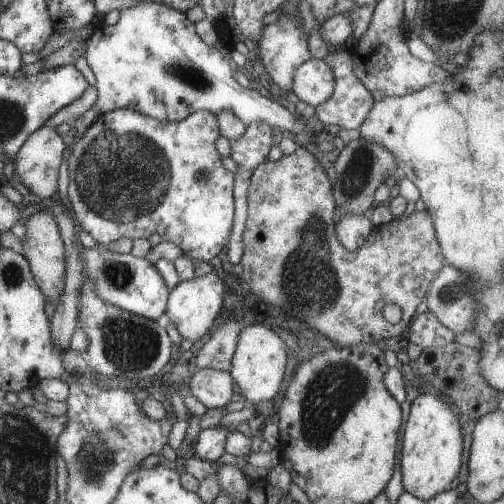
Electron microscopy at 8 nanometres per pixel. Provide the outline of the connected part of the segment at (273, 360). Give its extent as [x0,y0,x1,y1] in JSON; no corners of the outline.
[228,322,287,405]

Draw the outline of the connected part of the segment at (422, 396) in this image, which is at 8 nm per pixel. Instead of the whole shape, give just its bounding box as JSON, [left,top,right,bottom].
[400,390,461,500]

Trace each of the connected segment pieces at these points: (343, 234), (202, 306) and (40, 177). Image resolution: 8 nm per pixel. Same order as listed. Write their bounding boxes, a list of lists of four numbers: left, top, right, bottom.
[[334,214,374,250],[163,271,232,343],[13,126,66,200]]

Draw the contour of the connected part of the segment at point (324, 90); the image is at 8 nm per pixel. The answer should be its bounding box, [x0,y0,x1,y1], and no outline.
[291,57,333,106]

